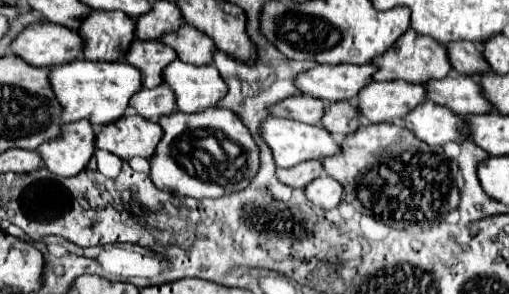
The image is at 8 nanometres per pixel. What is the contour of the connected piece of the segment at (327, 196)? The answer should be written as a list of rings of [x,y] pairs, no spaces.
[[[323,175],[305,187],[305,195],[321,209],[335,209],[343,199],[343,187],[339,181]]]

